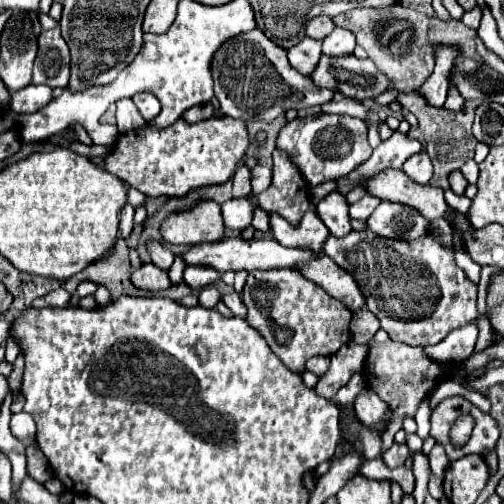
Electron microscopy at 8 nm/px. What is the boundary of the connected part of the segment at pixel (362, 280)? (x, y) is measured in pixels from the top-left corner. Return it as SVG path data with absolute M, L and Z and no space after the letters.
M369 229L351 231L345 237L329 237L323 253L357 279L367 309L381 321L393 341L405 345L435 345L449 331L474 322L479 329L474 352L490 347L491 325L477 311L477 285L473 285L447 247L437 243L429 231L415 241L383 239Z

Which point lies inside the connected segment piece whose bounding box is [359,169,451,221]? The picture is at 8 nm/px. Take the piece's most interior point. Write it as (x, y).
(394, 185)

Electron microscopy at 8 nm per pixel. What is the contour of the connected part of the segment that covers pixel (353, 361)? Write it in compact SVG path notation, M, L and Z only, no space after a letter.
M351 343L347 347L341 347L339 353L331 355L329 369L319 377L315 391L325 399L333 399L335 393L351 379L351 375L363 369L365 355L367 355L367 345Z

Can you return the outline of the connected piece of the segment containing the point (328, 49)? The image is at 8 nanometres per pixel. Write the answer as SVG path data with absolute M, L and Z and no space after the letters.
M335 27L333 33L327 39L323 39L323 53L331 57L353 53L353 49L355 49L355 35L343 27Z

